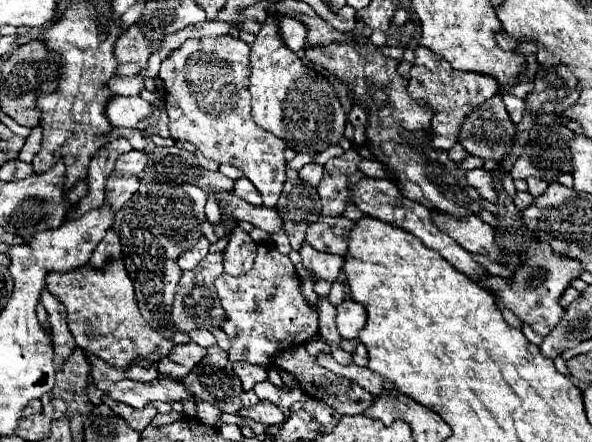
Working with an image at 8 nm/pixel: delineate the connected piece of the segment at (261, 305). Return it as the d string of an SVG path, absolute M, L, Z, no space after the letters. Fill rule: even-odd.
M259 245L253 269L243 277L223 273L215 281L215 289L227 315L221 329L231 339L231 361L269 367L271 357L283 349L303 345L319 333L315 305L301 293L301 279L289 257L281 255L273 245Z

